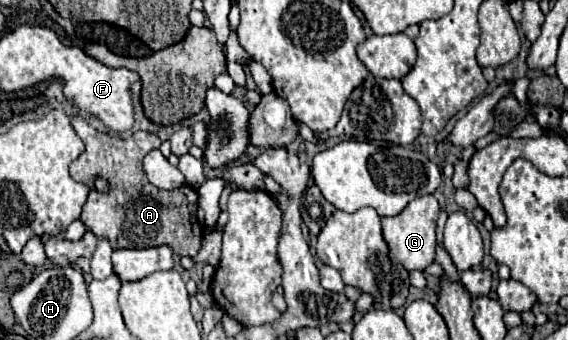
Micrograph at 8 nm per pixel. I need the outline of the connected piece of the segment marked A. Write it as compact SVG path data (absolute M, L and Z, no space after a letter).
M81 114L71 116L71 124L77 136L85 142L87 150L71 164L71 176L85 182L85 176L107 176L111 190L101 194L97 190L89 192L83 206L81 222L97 238L107 238L113 250L123 248L151 248L167 244L177 256L197 256L203 228L197 220L197 192L191 186L181 186L177 190L159 190L149 184L143 170L143 158L137 158L137 140L157 140L155 134L135 132L129 138L119 138L103 134L93 128Z

